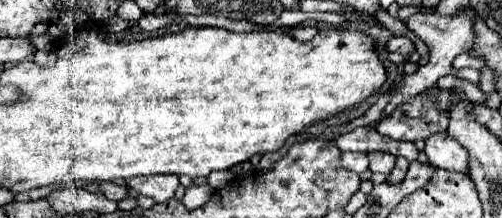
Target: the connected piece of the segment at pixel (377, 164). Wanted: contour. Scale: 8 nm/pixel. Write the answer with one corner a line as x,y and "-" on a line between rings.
367,153
369,157
369,169
373,173
391,173
395,165
395,157
389,157
389,153

